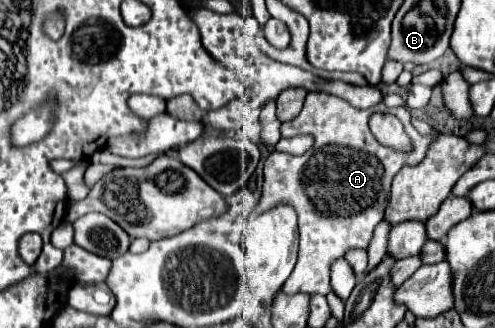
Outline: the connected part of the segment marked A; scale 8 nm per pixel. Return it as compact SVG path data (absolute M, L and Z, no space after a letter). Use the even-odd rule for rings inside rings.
M309 92L303 104L303 110L297 118L281 124L283 136L297 134L313 134L315 144L303 156L277 154L271 152L265 160L265 180L263 194L253 214L271 210L279 202L291 202L299 216L299 260L295 270L281 286L285 294L327 294L331 292L329 284L329 266L333 260L341 258L349 248L367 248L375 226L383 220L383 212L389 202L389 190L393 176L405 164L419 164L429 146L437 140L439 130L433 128L431 134L419 134L409 122L407 108L387 108L383 102L359 110L349 106L349 102L325 94L325 92ZM373 112L389 112L395 114L407 134L413 138L415 150L405 156L395 152L393 148L381 146L369 130L369 116Z

